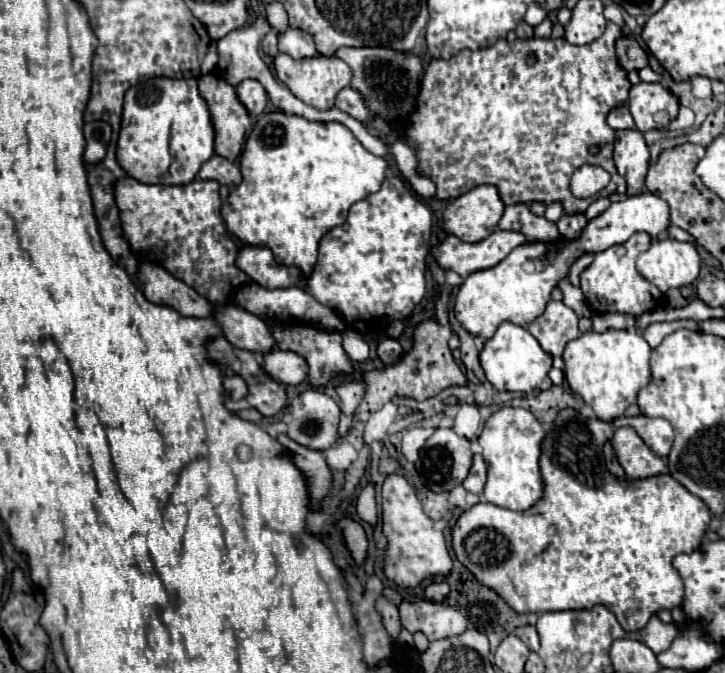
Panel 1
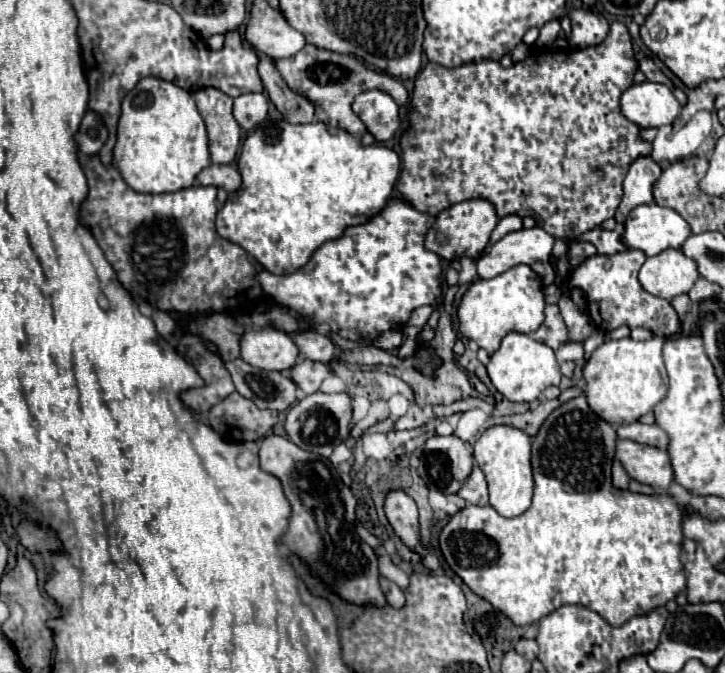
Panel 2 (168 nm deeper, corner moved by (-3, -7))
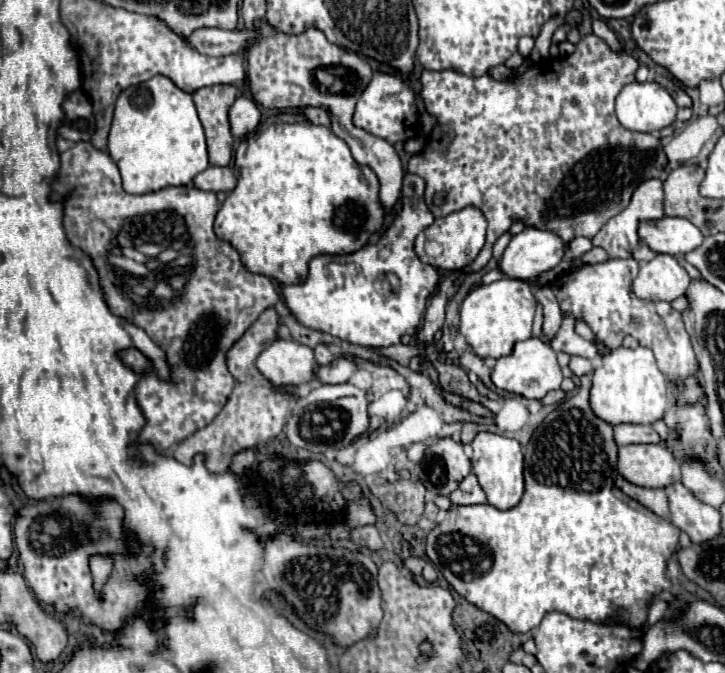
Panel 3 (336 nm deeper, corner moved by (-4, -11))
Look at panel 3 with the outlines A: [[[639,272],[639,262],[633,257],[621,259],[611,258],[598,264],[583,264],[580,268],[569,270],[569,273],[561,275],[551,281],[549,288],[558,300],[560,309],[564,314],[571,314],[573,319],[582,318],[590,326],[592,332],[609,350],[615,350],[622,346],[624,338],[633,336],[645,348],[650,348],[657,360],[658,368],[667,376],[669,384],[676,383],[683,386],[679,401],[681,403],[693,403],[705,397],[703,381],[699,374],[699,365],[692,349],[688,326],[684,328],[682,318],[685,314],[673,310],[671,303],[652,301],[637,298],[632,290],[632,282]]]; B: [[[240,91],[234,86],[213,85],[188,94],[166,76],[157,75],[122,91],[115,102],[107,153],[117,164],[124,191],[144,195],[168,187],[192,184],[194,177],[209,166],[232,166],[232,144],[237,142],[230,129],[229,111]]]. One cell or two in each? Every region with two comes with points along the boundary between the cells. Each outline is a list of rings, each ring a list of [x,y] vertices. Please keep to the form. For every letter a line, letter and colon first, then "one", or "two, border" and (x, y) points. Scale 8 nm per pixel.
A: one
B: two, border (191, 94), (196, 113), (203, 128), (209, 165)

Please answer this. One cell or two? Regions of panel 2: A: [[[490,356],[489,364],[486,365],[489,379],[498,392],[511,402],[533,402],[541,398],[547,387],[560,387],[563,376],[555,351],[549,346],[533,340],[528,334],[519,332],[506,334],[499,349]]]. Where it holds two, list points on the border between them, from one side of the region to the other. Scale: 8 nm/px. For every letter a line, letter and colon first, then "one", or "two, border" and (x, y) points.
A: one

